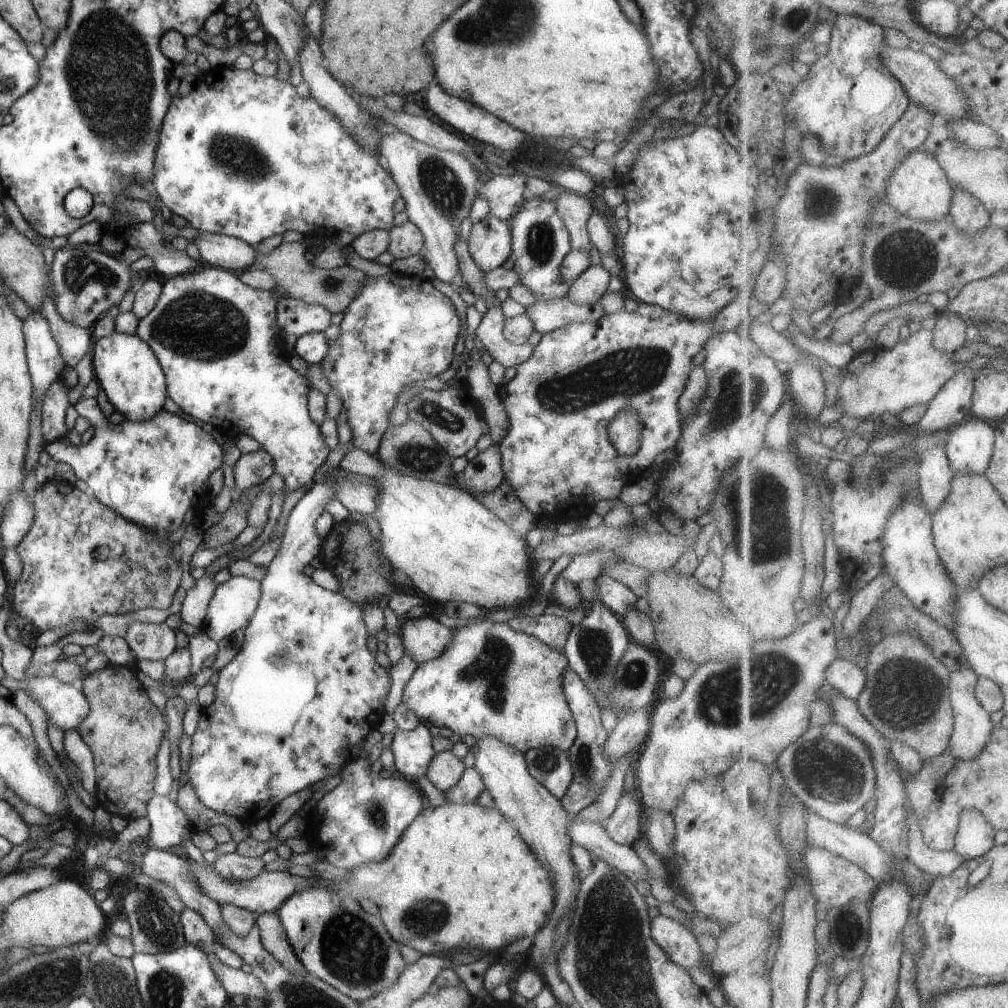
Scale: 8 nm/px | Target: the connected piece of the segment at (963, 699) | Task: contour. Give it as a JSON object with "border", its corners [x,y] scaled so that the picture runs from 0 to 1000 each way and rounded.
{"border":[[[957,661],[948,665],[944,669],[944,696],[946,700],[947,711],[949,712],[948,724],[946,732],[941,742],[942,747],[948,752],[956,752],[956,754],[968,754],[974,750],[974,744],[978,744],[978,740],[982,738],[985,732],[985,726],[990,722],[990,718],[986,718],[986,712],[975,699],[969,690],[969,682],[973,671],[965,663]]]}

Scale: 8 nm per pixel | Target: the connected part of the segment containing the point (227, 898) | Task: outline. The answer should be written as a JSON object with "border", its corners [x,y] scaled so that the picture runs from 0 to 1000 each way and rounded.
{"border":[[[187,852],[187,857],[188,857],[188,865],[194,869],[196,873],[196,879],[200,881],[200,885],[204,889],[208,889],[210,893],[214,893],[216,898],[221,897],[232,897],[237,901],[242,903],[247,903],[254,909],[264,907],[264,905],[276,904],[278,897],[292,885],[296,883],[304,883],[304,879],[310,879],[312,875],[318,874],[316,871],[299,871],[298,869],[292,869],[288,865],[260,865],[256,867],[253,871],[248,871],[248,873],[224,873],[220,869],[216,869],[216,865],[208,859],[209,857],[201,857],[200,854],[194,855],[193,853]]]}

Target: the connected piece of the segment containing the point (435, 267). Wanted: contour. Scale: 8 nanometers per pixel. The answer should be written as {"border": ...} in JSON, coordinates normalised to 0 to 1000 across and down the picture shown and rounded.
{"border":[[[397,131],[374,136],[374,153],[397,187],[405,219],[413,222],[421,234],[422,260],[431,269],[432,276],[444,281],[450,289],[460,285],[470,292],[456,271],[450,242],[456,222],[471,200],[474,167],[458,153],[430,147]]]}

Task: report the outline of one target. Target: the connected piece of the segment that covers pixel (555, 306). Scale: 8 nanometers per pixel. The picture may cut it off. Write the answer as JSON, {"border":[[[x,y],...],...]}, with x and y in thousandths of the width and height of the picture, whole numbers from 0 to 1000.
{"border":[[[562,296],[531,300],[524,306],[524,315],[530,317],[530,328],[545,331],[550,327],[569,321],[593,319],[601,310],[592,299],[590,302],[569,302]]]}

